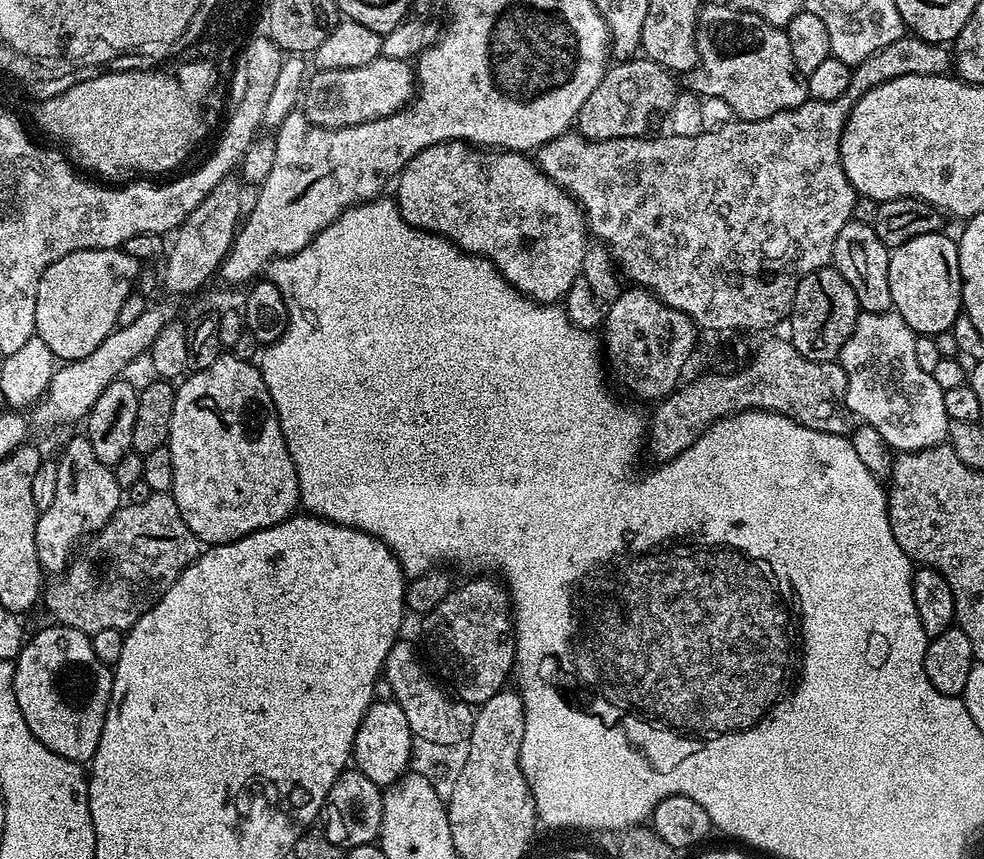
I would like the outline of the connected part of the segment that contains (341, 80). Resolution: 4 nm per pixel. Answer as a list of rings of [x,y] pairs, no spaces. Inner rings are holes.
[[[379,55],[375,60],[366,62],[366,66],[357,68],[320,68],[307,77],[302,89],[302,111],[312,124],[323,128],[353,128],[356,124],[365,124],[383,116],[394,114],[403,108],[418,91],[418,81],[413,65],[407,60],[395,60]]]

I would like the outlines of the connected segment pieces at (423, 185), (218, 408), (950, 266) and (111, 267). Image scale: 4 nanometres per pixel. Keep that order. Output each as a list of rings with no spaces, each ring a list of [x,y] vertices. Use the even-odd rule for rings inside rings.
[[[448,140],[444,144],[435,144],[418,154],[414,154],[414,158],[410,158],[410,162],[401,170],[395,184],[394,199],[400,205],[400,213],[406,218],[408,224],[412,225],[413,228],[422,228],[426,232],[442,235],[452,243],[457,244],[464,252],[470,252],[474,256],[484,256],[487,260],[491,260],[503,276],[508,279],[509,284],[517,288],[522,295],[541,304],[560,302],[565,299],[572,285],[578,279],[580,268],[583,266],[583,256],[590,245],[590,233],[584,219],[584,210],[567,190],[558,186],[540,169],[539,164],[531,155],[522,152],[485,150],[479,146],[466,144],[463,140]]]
[[[217,355],[210,366],[193,371],[179,381],[166,445],[174,462],[170,495],[174,502],[178,502],[178,510],[182,510],[186,526],[194,530],[204,546],[229,544],[258,530],[281,524],[297,511],[300,504],[296,467],[290,458],[276,407],[266,390],[259,367],[239,360],[237,356],[224,355]]]
[[[938,231],[910,238],[910,242],[891,249],[888,257],[892,308],[921,336],[935,338],[939,332],[949,331],[962,315],[958,244],[944,235]]]
[[[93,250],[90,252],[71,252],[66,254],[66,258],[55,260],[51,268],[44,271],[44,277],[38,282],[38,294],[36,295],[36,335],[41,336],[46,342],[46,346],[52,348],[52,352],[57,358],[79,358],[90,354],[92,348],[97,348],[100,341],[108,337],[109,332],[117,327],[116,315],[118,310],[121,309],[122,302],[127,293],[133,291],[132,276],[136,276],[142,268],[141,261],[132,259],[132,256],[123,250]]]

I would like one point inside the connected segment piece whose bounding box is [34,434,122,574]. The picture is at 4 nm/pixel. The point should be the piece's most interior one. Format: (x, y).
(86, 495)

